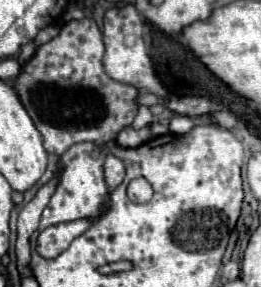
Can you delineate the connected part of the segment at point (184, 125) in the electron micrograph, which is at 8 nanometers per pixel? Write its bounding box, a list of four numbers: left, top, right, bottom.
[169,116,194,134]

